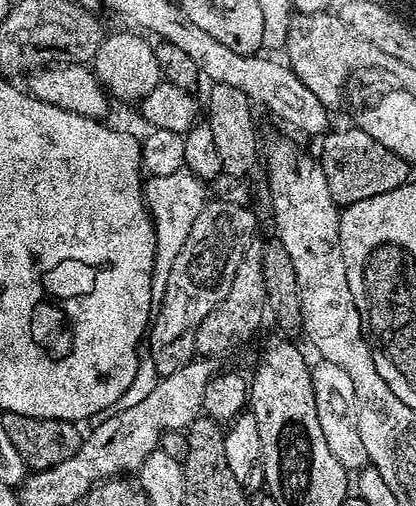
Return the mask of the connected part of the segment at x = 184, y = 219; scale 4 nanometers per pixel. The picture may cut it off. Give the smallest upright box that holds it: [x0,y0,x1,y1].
[144,168,208,312]

